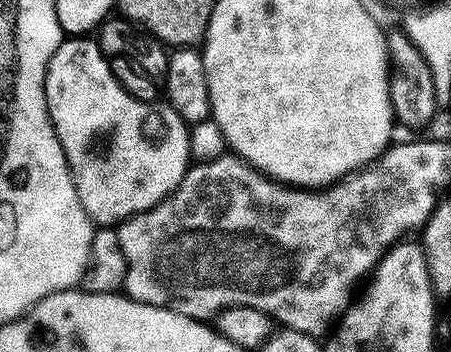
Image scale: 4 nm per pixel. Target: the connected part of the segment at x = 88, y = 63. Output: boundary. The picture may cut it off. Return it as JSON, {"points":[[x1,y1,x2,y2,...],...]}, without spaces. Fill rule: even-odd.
{"points":[[72,36,60,43,48,61,48,71,42,80,48,115,64,149,68,166,72,170,74,188,82,208,100,228,116,228,135,214,154,208,179,186,190,165,188,132,190,126,170,105,143,102,120,87,99,45,88,36]]}

